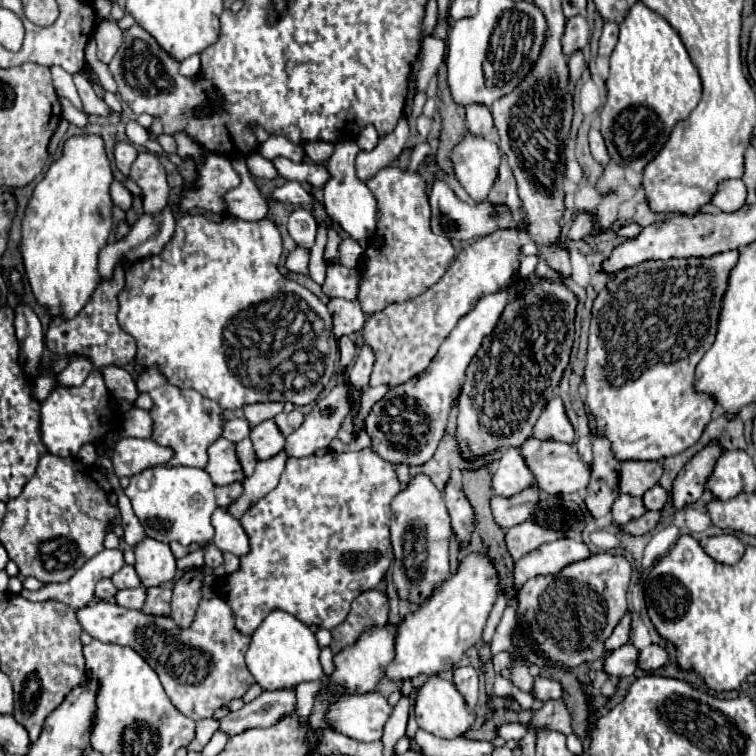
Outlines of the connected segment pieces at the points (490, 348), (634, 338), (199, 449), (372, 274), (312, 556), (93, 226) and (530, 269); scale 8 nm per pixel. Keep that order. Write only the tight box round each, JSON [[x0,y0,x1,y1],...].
[[456,278,578,462],[584,252,738,462],[136,366,222,468],[360,166,454,316],[214,448,402,636],[22,134,112,318],[518,255,538,276]]

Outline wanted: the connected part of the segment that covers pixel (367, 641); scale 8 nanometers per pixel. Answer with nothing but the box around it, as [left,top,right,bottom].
[328,624,396,696]

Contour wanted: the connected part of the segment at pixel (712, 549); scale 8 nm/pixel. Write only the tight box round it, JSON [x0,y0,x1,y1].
[704,534,746,564]

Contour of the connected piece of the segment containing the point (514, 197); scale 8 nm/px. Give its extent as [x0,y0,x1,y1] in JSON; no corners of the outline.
[488,156,520,208]

